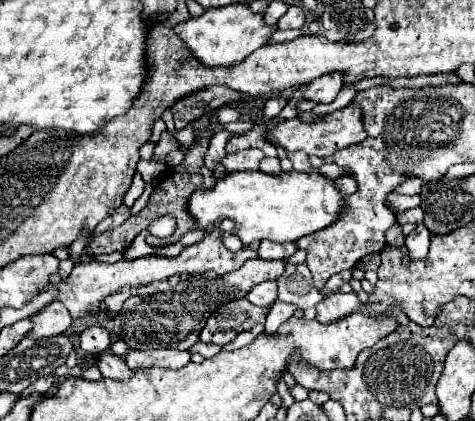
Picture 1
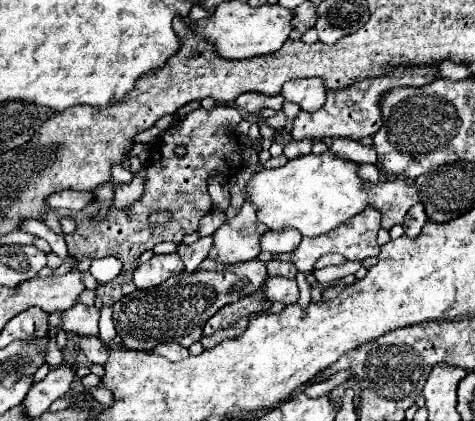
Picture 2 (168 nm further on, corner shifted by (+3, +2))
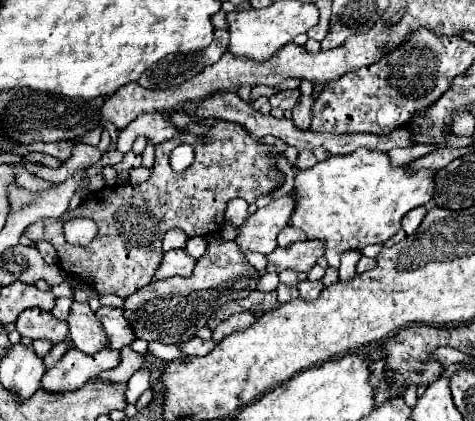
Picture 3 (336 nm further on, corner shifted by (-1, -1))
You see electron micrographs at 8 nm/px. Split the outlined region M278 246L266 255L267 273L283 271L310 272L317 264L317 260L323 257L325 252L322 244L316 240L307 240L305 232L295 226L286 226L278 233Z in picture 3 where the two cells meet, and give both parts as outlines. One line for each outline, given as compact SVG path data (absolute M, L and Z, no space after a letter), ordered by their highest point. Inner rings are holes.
M286 226L283 230L278 233L277 243L280 247L286 247L290 244L294 244L296 242L305 242L307 236L305 232L299 230L295 226Z
M316 240L296 242L286 247L277 246L273 252L266 255L267 273L283 271L310 272L310 269L317 264L317 260L323 257L325 252L322 244Z

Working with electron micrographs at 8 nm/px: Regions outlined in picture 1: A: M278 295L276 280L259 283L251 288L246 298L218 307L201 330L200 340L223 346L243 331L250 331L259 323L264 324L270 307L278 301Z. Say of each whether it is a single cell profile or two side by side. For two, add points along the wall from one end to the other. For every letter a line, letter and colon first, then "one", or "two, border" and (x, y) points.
A: two, border (246, 297), (250, 302), (259, 306), (269, 307)

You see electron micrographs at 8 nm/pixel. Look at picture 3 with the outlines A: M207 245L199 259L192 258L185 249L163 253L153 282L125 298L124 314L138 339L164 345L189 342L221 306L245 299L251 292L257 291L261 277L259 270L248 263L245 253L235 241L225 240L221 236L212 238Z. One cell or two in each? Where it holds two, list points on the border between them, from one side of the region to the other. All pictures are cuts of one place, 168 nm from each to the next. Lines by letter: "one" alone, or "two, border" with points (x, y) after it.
A: two, border (197, 259), (190, 275), (172, 275), (153, 281)

